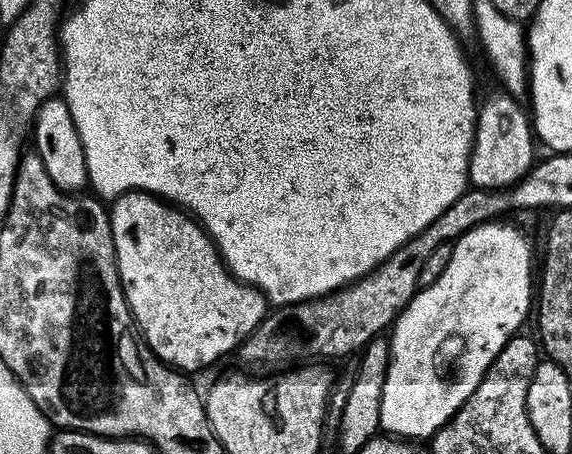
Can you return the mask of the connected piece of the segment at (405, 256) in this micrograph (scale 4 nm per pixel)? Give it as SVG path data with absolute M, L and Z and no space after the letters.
M466 189L429 227L425 227L415 238L409 239L374 271L328 296L292 305L283 304L270 311L261 325L236 349L235 357L245 367L242 369L261 374L266 368L269 371L266 373L277 374L290 369L294 362L328 360L327 358L360 351L384 333L381 331L386 331L392 325L398 313L417 294L419 274L435 246L456 241L472 231L475 225L494 219L493 196L490 189Z

